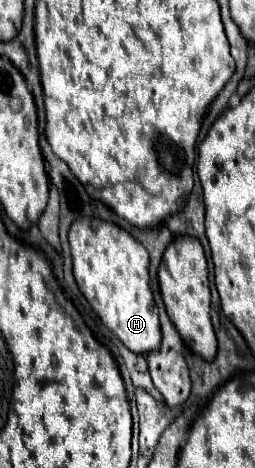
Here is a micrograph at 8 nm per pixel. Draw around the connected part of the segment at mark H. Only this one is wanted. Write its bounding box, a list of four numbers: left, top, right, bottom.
[68,219,162,355]

